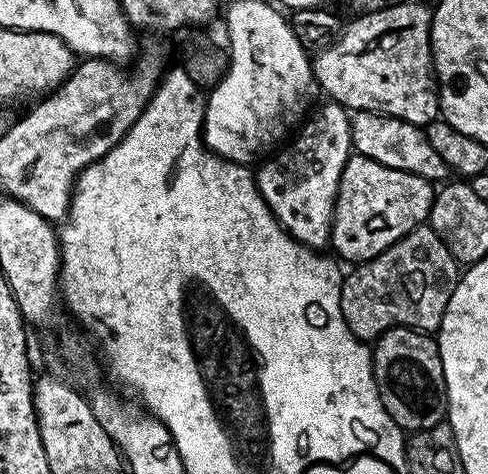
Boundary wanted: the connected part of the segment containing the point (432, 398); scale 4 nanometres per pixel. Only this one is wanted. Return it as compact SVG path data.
M391 327L375 340L371 352L380 400L401 431L415 433L445 422L448 413L446 381L440 345L431 334L410 327Z

